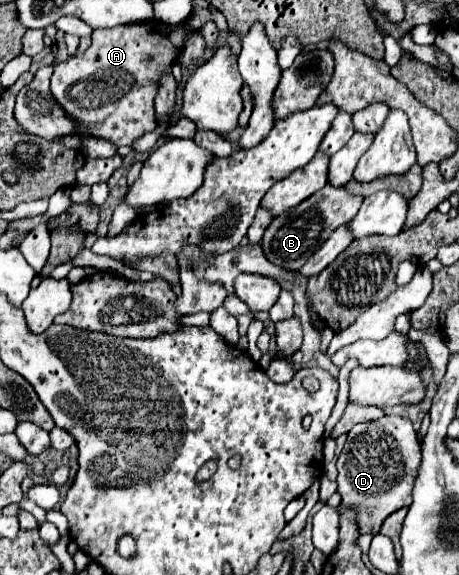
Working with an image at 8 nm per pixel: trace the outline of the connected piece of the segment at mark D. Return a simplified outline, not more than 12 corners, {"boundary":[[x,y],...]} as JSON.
{"boundary":[[401,416],[353,426],[339,512],[379,534],[411,504],[421,444]]}

